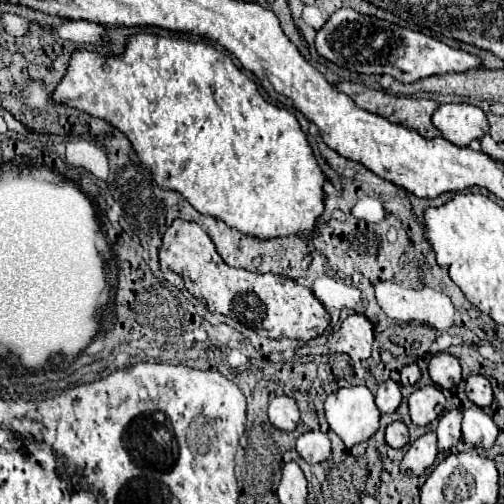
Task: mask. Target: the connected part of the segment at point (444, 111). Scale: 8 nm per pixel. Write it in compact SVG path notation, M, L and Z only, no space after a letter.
M470 103L440 105L440 109L432 115L432 123L436 129L440 129L444 139L458 147L468 147L474 139L480 139L490 129L486 113Z

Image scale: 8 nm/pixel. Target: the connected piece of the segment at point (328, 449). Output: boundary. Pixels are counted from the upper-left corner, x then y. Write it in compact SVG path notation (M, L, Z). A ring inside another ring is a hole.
M308 431L304 435L298 437L296 441L296 451L300 453L300 457L314 465L314 463L322 463L332 455L332 445L326 433L322 431Z

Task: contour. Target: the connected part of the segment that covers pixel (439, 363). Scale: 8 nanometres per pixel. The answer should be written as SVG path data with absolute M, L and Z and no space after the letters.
M448 353L434 355L430 359L428 371L430 371L432 381L442 389L452 389L462 381L460 363L458 363L458 359L454 355L448 355Z

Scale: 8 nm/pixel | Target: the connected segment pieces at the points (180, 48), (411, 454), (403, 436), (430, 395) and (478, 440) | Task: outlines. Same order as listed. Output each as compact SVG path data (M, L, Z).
M134 35L128 41L126 53L120 57L74 51L68 73L58 83L52 99L100 117L120 129L130 139L140 161L152 171L154 181L162 189L182 193L200 213L262 241L290 235L306 241L314 239L314 227L324 213L324 185L328 179L294 113L264 101L256 83L226 53L200 41L190 43L174 37Z
M426 433L410 445L408 453L404 455L404 459L400 463L400 471L410 477L422 477L426 473L426 469L434 463L436 453L438 453L436 435Z
M394 421L394 423L390 423L386 427L386 443L390 447L394 447L394 449L404 447L408 443L408 437L410 437L408 427L404 423L400 423L400 421Z
M428 385L422 389L414 389L410 399L408 399L408 405L410 405L412 423L426 427L434 419L438 419L440 413L444 411L446 397L442 395L442 391L438 387Z
M480 407L466 409L462 417L462 439L472 447L490 449L498 437L498 427Z

